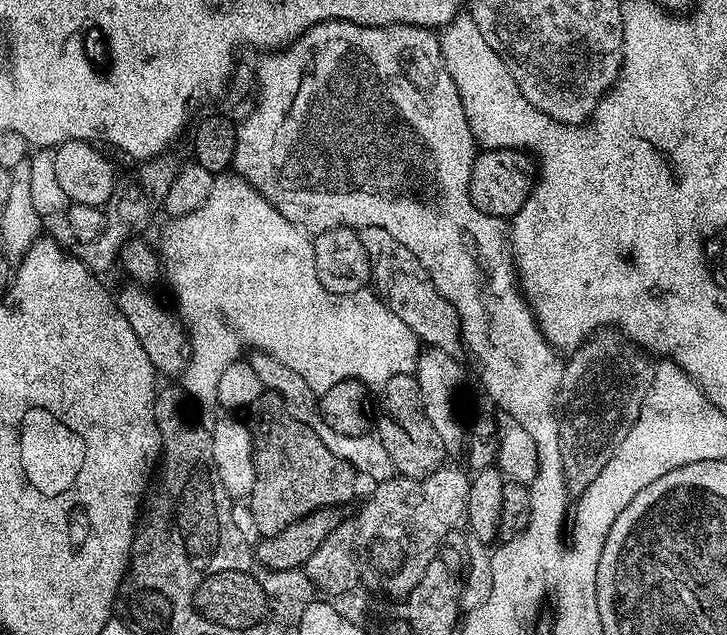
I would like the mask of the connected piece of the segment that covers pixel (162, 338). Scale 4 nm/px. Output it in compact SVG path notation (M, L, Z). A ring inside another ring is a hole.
M128 282L121 292L115 293L116 305L122 310L126 322L138 334L138 342L142 342L142 348L150 357L154 370L161 376L183 377L188 359L192 351L188 345L188 329L183 320L171 307L168 308L147 287L138 283Z

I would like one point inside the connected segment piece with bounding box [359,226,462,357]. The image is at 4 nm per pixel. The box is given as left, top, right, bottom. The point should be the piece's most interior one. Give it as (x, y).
(406, 288)

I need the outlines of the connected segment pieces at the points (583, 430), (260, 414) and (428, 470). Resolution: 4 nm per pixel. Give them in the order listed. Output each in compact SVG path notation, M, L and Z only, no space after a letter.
M615 327L593 332L569 356L558 389L558 450L569 493L579 494L602 474L602 466L610 462L622 438L630 434L654 382L656 364L645 349Z
M265 390L250 405L250 427L252 430L252 457L256 471L256 485L250 497L250 511L257 523L261 537L276 535L291 523L317 511L319 508L344 506L347 500L356 496L356 480L358 473L352 469L350 462L342 462L338 454L330 454L326 446L322 446L322 438L308 431L308 425L298 422L288 413L284 399L276 392Z
M410 372L394 374L394 378L390 378L390 382L386 382L379 392L374 432L380 437L382 446L386 446L390 453L396 472L401 476L417 478L437 472L445 463L446 449L442 438L438 438L438 430L434 430L434 426L430 426L430 418L426 418L415 375Z

